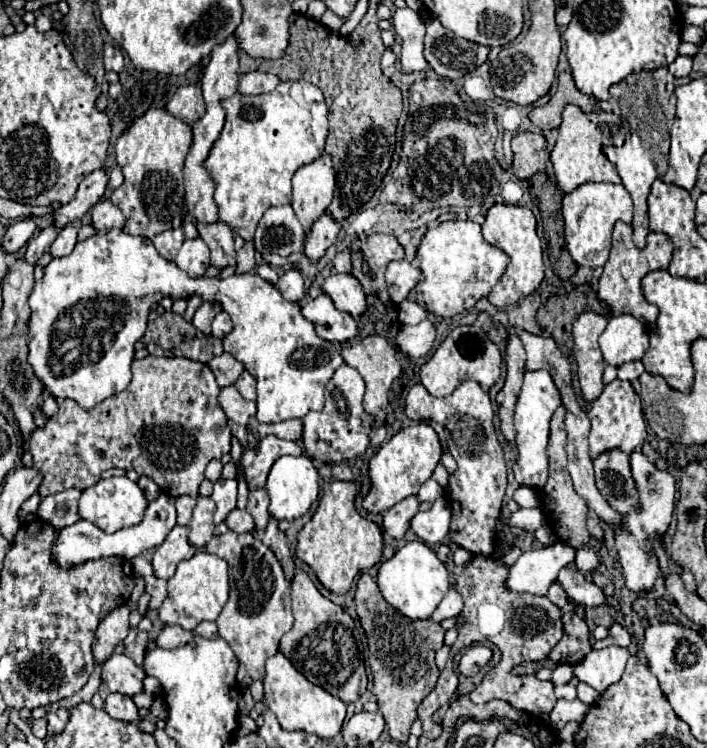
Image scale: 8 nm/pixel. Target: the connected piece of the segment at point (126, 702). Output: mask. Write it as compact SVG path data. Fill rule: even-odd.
M109 694L105 698L105 712L121 722L137 722L139 720L139 712L137 706L133 704L133 700L129 696L121 696L121 694Z

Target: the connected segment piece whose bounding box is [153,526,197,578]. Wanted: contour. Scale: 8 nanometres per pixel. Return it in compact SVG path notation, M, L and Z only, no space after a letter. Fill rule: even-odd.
M175 526L169 536L165 538L165 542L161 546L157 546L155 554L153 554L153 568L157 574L165 574L163 578L169 578L167 572L175 572L177 564L183 560L189 560L197 548L193 544L189 544L187 540L189 528L187 526Z

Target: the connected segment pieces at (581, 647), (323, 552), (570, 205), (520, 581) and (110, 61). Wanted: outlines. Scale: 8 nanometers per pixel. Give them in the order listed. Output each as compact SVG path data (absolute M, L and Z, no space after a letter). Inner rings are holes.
M565 612L563 614L563 638L557 642L557 646L549 652L549 658L555 664L579 664L589 652L589 628L585 620L577 612Z
M329 482L311 522L299 532L299 544L295 550L297 558L301 558L315 572L319 582L335 594L349 592L355 578L373 568L383 552L381 528L355 510L357 492L359 486L355 482Z
M589 182L563 196L563 218L565 218L565 242L567 250L579 266L601 268L611 250L611 232L617 220L627 224L633 222L633 202L623 184L597 184Z
M557 542L549 548L533 548L529 552L523 552L521 558L509 570L507 588L515 592L543 596L557 580L559 570L575 562L575 554L577 550L563 542Z
M105 44L103 62L105 62L105 70L121 72L123 70L123 54L121 54L121 50L117 50L113 44Z

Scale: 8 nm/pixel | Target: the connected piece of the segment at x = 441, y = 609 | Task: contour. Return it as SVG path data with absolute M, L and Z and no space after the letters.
M449 588L449 592L441 600L441 604L435 608L431 618L435 622L441 622L445 618L453 618L453 616L461 614L461 610L463 610L463 598L461 598L461 594L455 588Z

